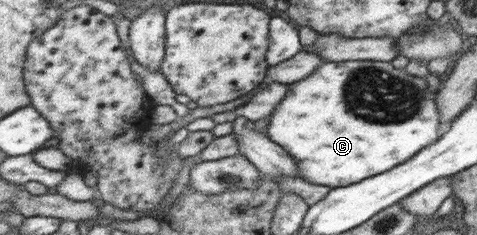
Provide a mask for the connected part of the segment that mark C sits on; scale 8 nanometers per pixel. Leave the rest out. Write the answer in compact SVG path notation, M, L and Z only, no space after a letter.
M374 60L323 62L309 78L291 85L289 94L285 94L269 117L266 133L294 158L299 172L297 177L331 189L391 170L437 141L444 130L437 108L437 91L429 90L425 78L411 76L408 69L399 70L390 62Z

